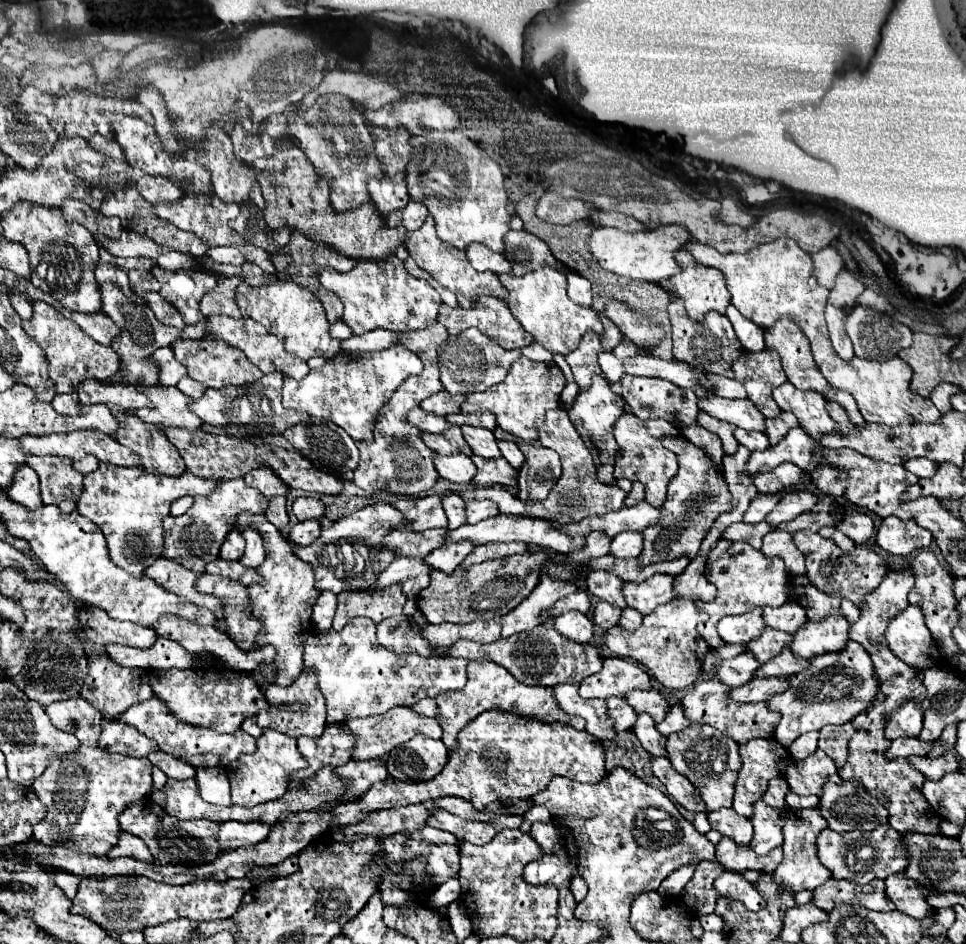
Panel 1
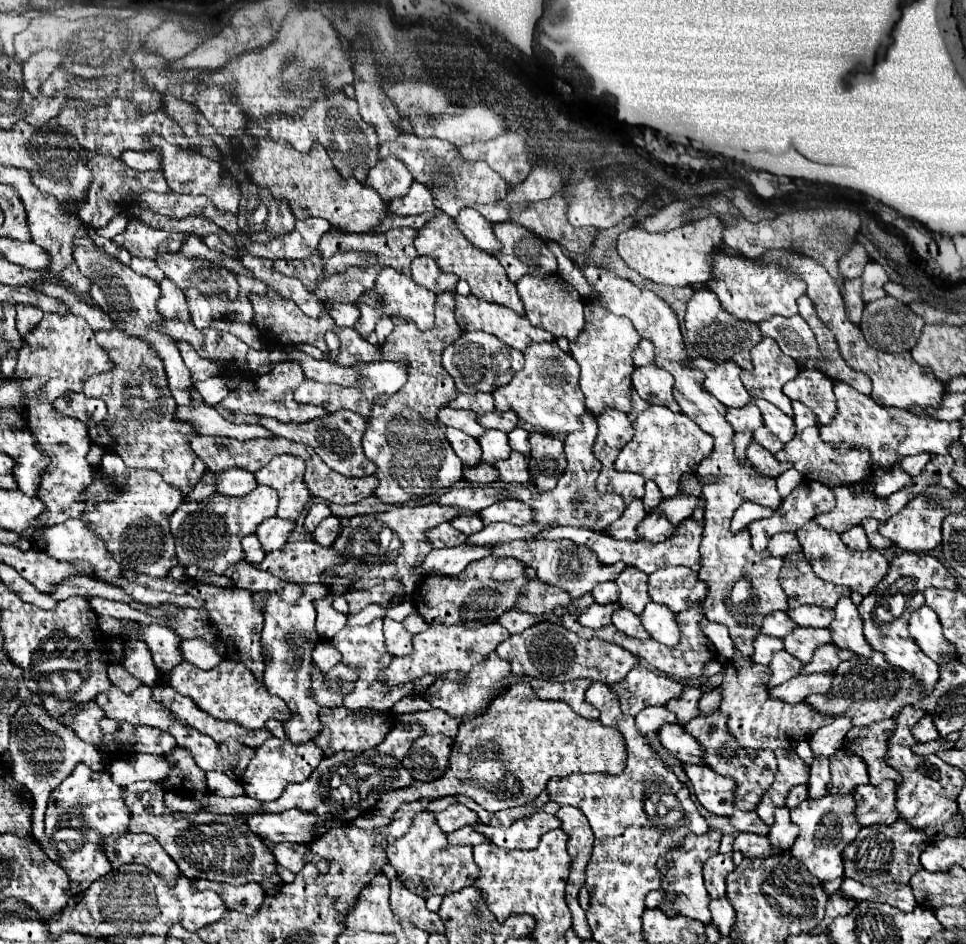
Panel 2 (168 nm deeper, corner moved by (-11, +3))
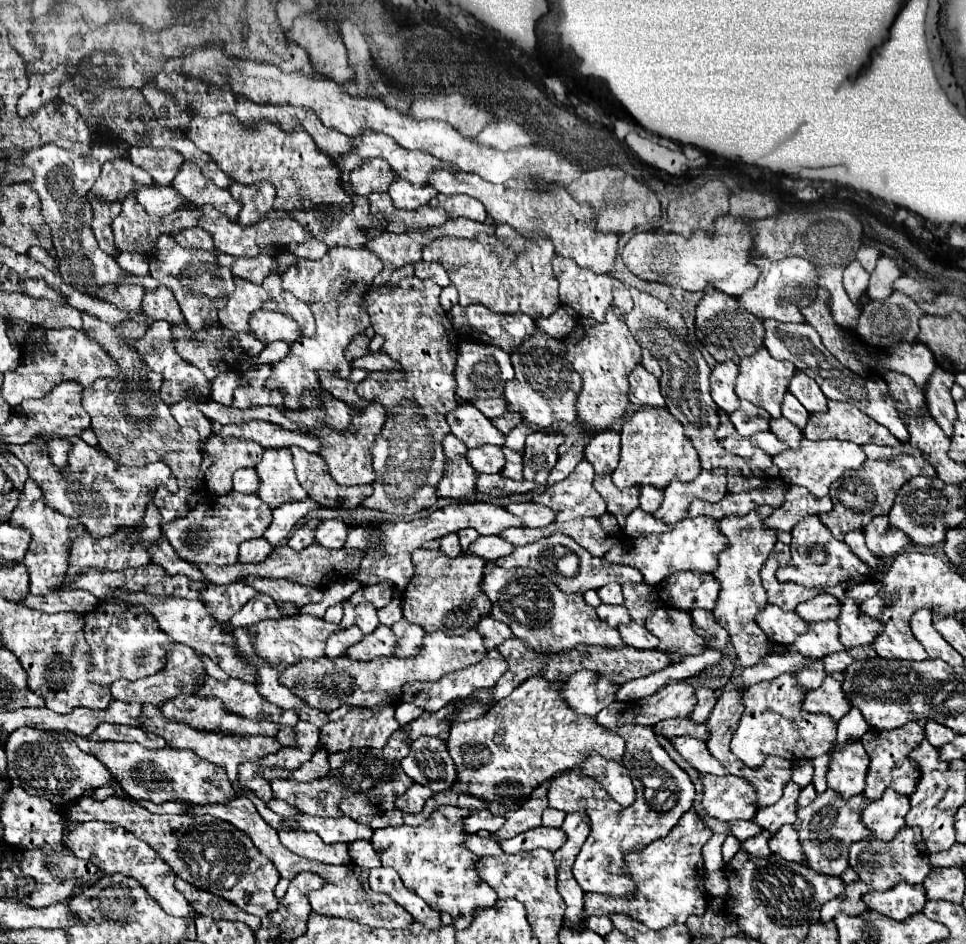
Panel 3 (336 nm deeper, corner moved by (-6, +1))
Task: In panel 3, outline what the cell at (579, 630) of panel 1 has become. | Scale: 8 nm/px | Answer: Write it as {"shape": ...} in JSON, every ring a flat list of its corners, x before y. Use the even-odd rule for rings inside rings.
{"shape":[[601,605,601,607,597,607,597,615,611,627,631,623,631,615,627,613,627,607,623,607,623,605]]}

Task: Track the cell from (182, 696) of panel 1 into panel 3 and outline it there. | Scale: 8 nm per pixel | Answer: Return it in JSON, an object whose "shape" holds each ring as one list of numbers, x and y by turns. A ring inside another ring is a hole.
{"shape":[[205,677,205,685,197,691,201,697,217,697,223,701,225,709,257,721,273,721,279,725,291,725,295,727,299,721,299,715,295,711,279,709,277,705,267,703,265,697,259,697,255,693,255,685,249,685,239,679,229,681,217,681,213,677]]}

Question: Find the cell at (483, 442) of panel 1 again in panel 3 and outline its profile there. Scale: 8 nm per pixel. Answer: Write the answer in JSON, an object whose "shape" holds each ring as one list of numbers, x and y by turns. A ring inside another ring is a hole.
{"shape":[[483,445,467,453,467,461,477,473,499,473,505,465,503,451,493,445]]}

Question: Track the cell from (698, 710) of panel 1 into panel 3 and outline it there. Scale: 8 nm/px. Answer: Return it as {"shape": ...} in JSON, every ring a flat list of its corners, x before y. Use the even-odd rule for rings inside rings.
{"shape":[[779,675,777,679,761,681,759,685,751,685,751,689,745,689,745,711,733,735,731,751,751,769,761,767,765,757,769,755,777,755,789,761,801,761,827,753,835,743,833,721,825,715,803,711,801,703,805,693,805,689,799,689,799,685,795,685,793,675]]}

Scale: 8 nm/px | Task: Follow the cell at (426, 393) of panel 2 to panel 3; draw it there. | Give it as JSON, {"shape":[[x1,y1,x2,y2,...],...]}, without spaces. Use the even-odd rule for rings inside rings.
{"shape":[[405,277,395,287,391,287,389,283,381,287,369,287,369,291,365,293,371,327,375,329,375,333,385,337,381,351,393,357,397,363,401,363,403,371,369,373,367,381,361,381,357,385,357,393,361,397,381,403,387,409,387,421,373,445,373,469,377,473,377,479,373,481,373,495,367,497,361,505,377,511,395,513,401,517,415,515,435,505,437,501,435,491,437,491,437,483,443,477,443,465,445,465,441,439,449,433,445,415,449,413,449,409,455,409,459,405,455,399,457,383,453,377,455,357,457,357,457,337,451,329,451,321,447,313,439,305,439,293,441,287,437,287,433,281,421,281,417,277]]}

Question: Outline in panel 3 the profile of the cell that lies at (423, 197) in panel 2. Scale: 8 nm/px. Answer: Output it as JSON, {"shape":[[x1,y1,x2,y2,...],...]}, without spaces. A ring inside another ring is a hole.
{"shape":[[395,179,395,183,389,187,389,197,395,207,401,209,417,209,421,205,427,205,433,197,437,197,435,187,423,187,415,189,407,179]]}

